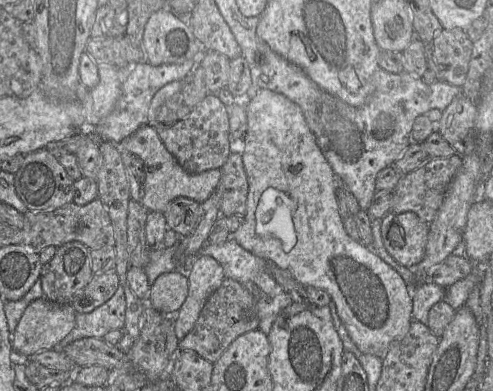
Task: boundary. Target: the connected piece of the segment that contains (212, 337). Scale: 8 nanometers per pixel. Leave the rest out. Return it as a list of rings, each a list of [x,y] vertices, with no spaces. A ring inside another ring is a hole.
[[[225,278],[209,297],[191,331],[178,341],[181,350],[192,350],[215,363],[240,335],[258,329],[259,316],[255,297],[238,281]]]

